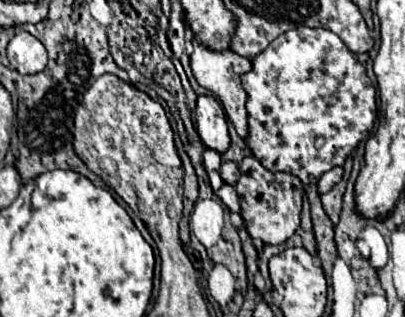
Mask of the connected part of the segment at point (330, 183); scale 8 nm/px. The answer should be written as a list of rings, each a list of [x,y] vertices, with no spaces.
[[[333,168],[333,170],[329,170],[327,174],[323,174],[321,176],[321,180],[317,182],[317,190],[319,190],[319,194],[325,194],[325,192],[329,192],[339,180],[341,180],[341,176],[343,176],[343,168]]]

